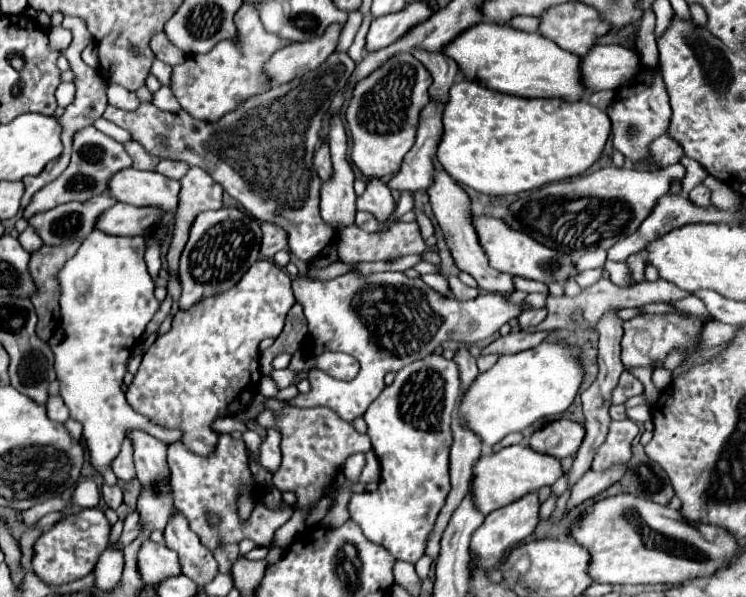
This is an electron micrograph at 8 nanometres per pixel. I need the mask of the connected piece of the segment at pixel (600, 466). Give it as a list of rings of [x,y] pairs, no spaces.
[[[630,419],[612,421],[610,433],[594,457],[592,471],[606,471],[620,463],[626,465],[632,457],[632,441],[636,435],[638,435],[638,425],[634,421]]]

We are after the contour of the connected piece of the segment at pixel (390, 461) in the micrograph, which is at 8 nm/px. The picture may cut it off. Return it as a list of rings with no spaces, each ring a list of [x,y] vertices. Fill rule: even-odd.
[[[440,353],[426,355],[408,367],[396,373],[392,385],[388,385],[368,407],[364,413],[364,421],[368,425],[368,437],[372,439],[372,449],[380,461],[380,483],[378,489],[368,493],[358,493],[350,497],[348,513],[354,523],[358,523],[364,535],[376,543],[386,547],[396,559],[416,563],[426,553],[426,539],[434,529],[434,519],[438,511],[442,511],[446,503],[446,495],[450,493],[450,439],[452,429],[452,411],[456,409],[460,397],[460,379],[458,367],[454,361],[444,359]]]

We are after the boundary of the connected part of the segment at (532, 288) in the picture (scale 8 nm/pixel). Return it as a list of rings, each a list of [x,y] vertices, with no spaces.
[[[514,277],[514,287],[518,291],[526,291],[526,293],[546,293],[548,287],[544,283],[538,283],[538,281],[532,281],[532,279],[522,279],[522,277]]]

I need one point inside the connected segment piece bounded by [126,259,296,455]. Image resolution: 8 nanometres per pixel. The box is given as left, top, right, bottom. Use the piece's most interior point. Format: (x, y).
(206, 366)

